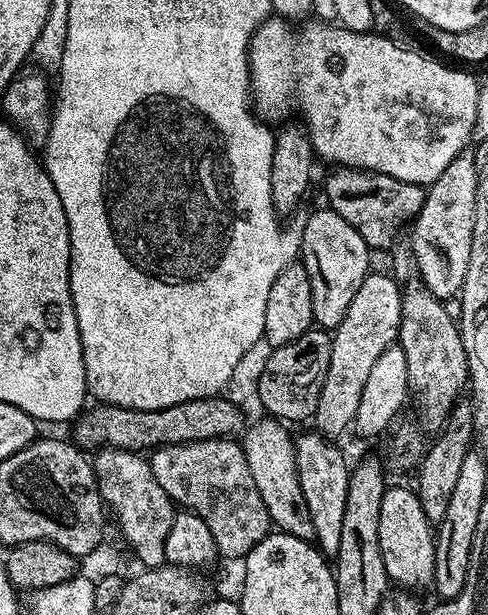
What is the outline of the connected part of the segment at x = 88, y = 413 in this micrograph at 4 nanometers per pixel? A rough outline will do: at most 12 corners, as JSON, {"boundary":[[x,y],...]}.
{"boundary":[[222,394],[165,409],[91,405],[84,452],[235,439],[249,419]]}

